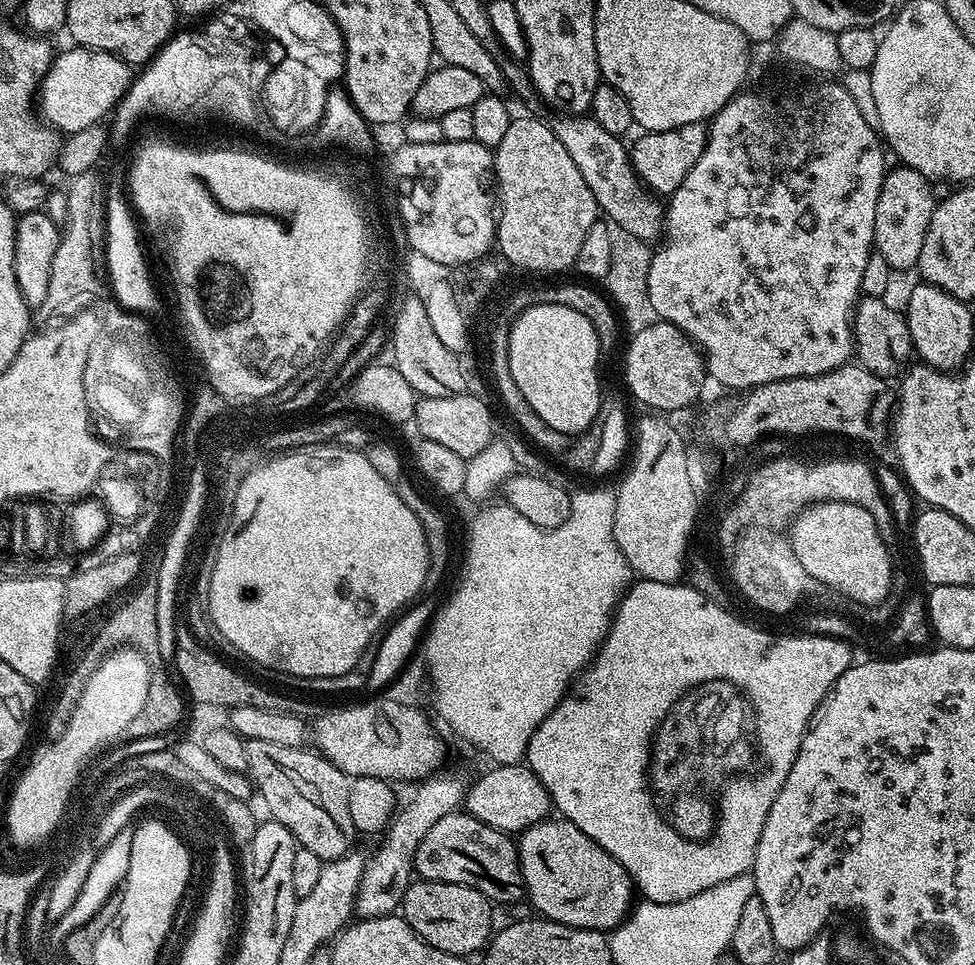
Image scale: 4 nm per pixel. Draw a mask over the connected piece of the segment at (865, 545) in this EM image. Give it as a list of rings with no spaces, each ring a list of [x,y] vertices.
[[[826,500],[820,503],[810,504],[799,511],[799,515],[790,524],[790,541],[797,555],[798,561],[802,562],[804,571],[812,575],[820,583],[840,591],[842,595],[854,602],[862,604],[878,604],[886,598],[886,592],[890,590],[891,574],[894,563],[888,552],[889,545],[882,542],[879,537],[876,519],[862,510],[857,504],[846,501]]]

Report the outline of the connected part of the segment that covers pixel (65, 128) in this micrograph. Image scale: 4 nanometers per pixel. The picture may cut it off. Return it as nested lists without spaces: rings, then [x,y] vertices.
[[[72,46],[69,52],[55,57],[44,80],[40,84],[38,93],[38,112],[43,123],[51,124],[61,134],[71,134],[78,130],[86,130],[86,126],[101,123],[113,111],[120,99],[128,92],[134,79],[133,65],[128,64],[120,56],[109,52],[99,52],[93,48]]]

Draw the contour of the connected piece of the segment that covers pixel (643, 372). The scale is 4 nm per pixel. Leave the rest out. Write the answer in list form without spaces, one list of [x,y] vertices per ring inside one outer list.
[[[657,322],[641,332],[635,333],[628,344],[628,353],[624,356],[624,384],[628,392],[640,404],[645,404],[645,409],[656,414],[672,414],[688,408],[700,396],[706,381],[706,365],[704,353],[697,348],[692,340],[678,326]]]

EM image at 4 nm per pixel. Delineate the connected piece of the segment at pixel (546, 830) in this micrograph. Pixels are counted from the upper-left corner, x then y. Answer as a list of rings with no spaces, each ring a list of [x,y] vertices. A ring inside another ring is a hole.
[[[545,818],[534,826],[519,833],[516,849],[520,859],[520,869],[524,879],[524,890],[527,903],[532,903],[533,913],[539,914],[545,920],[553,920],[566,926],[598,930],[605,934],[620,927],[628,918],[628,913],[634,907],[634,885],[626,870],[612,857],[598,846],[578,826],[563,818]]]

